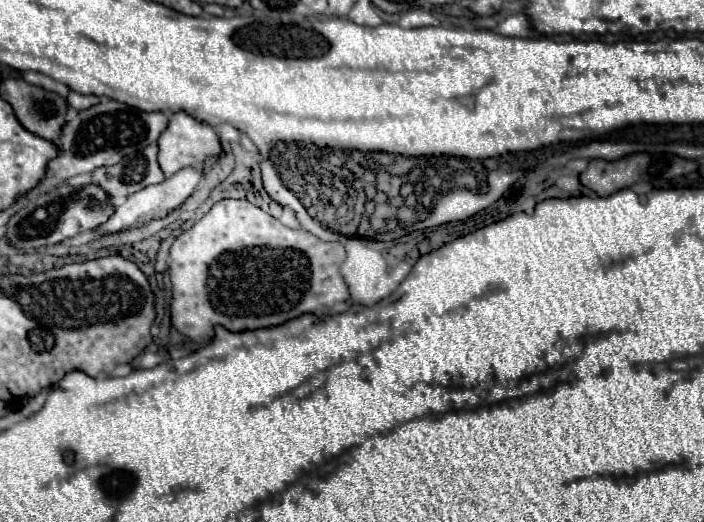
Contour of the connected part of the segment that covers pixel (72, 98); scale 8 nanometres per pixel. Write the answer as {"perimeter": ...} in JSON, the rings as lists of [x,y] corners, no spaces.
{"perimeter":[[[69,91],[65,95],[65,101],[69,107],[77,109],[77,111],[83,111],[83,109],[89,109],[93,105],[99,103],[99,97],[97,95],[81,95],[81,93],[75,93],[75,91]]]}

